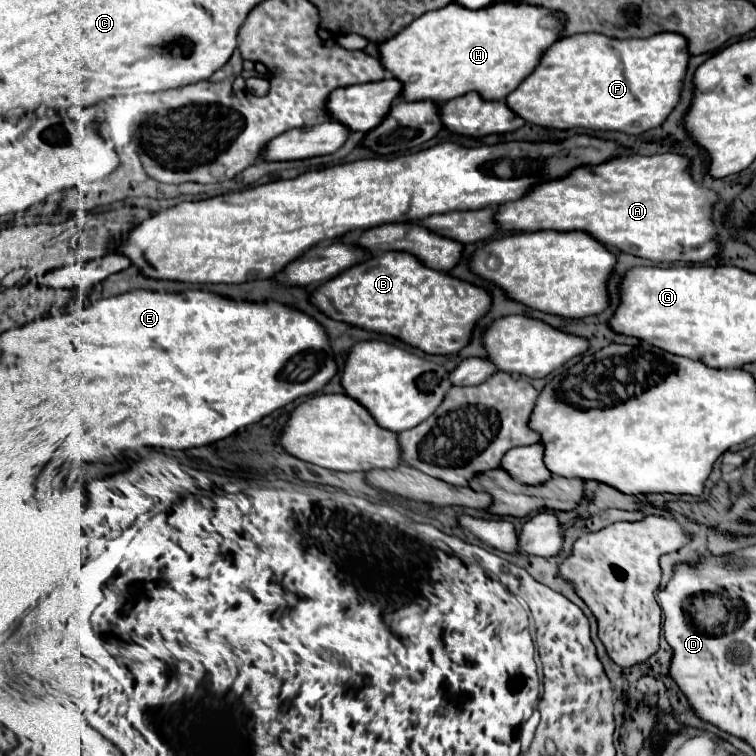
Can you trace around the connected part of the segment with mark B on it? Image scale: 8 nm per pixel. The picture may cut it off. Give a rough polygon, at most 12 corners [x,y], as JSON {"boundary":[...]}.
{"boundary":[[387,252],[327,280],[335,320],[457,354],[491,292]]}

